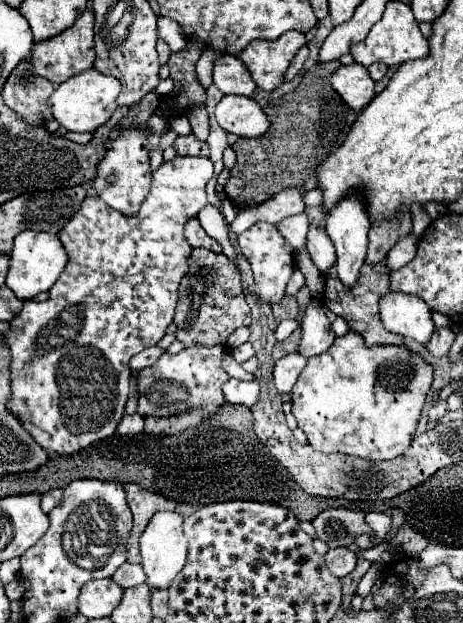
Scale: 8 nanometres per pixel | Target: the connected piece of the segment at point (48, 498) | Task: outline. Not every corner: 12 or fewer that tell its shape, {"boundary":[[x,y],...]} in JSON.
{"boundary":[[62,489],[42,495],[42,511],[50,513],[62,499]]}

